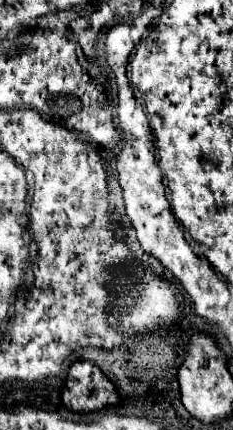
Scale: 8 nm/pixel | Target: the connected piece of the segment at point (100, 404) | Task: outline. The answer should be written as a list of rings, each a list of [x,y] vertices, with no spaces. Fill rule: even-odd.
[[[89,361],[73,363],[61,391],[61,401],[75,413],[93,413],[119,405],[115,385]]]

